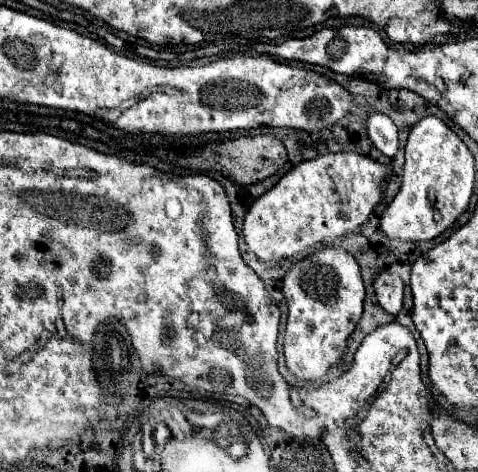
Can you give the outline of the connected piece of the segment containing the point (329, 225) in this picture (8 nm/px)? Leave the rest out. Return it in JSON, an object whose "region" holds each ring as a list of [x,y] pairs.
{"region":[[[339,152],[339,154],[323,154],[311,160],[303,160],[285,172],[279,182],[269,188],[265,194],[255,198],[243,220],[243,236],[247,246],[263,260],[263,262],[281,262],[287,258],[295,258],[309,248],[319,244],[329,244],[335,238],[357,230],[373,212],[375,204],[381,200],[383,190],[387,186],[391,166],[381,164],[369,156],[357,152]]]}

